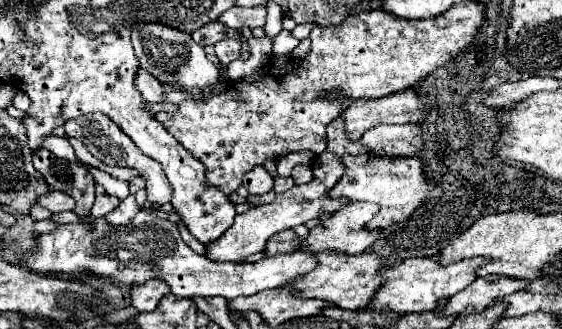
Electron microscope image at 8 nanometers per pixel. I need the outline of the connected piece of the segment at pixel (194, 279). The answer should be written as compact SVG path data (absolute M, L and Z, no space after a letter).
M141 210L135 220L123 228L111 228L103 218L97 218L91 226L87 226L85 222L57 226L51 232L39 234L37 248L33 252L21 254L21 262L25 262L35 272L89 274L119 288L141 286L147 280L159 278L171 288L171 294L179 298L221 296L225 300L233 300L237 296L253 296L255 292L267 288L281 288L289 280L299 278L317 266L315 256L303 250L279 254L273 258L261 258L255 264L213 262L193 252L181 240L173 222L153 216L145 210Z

